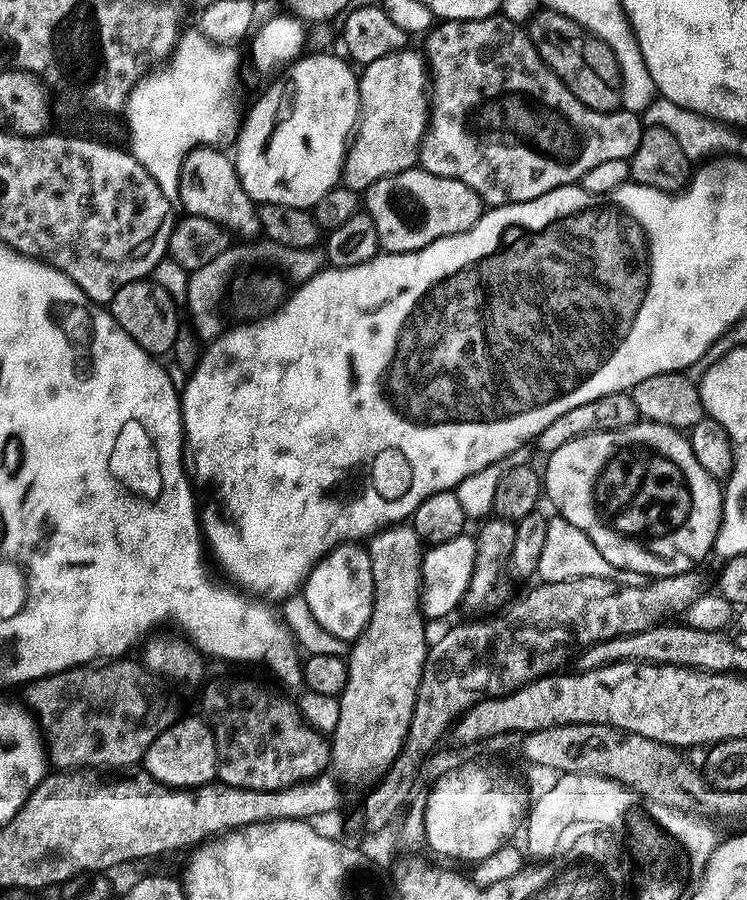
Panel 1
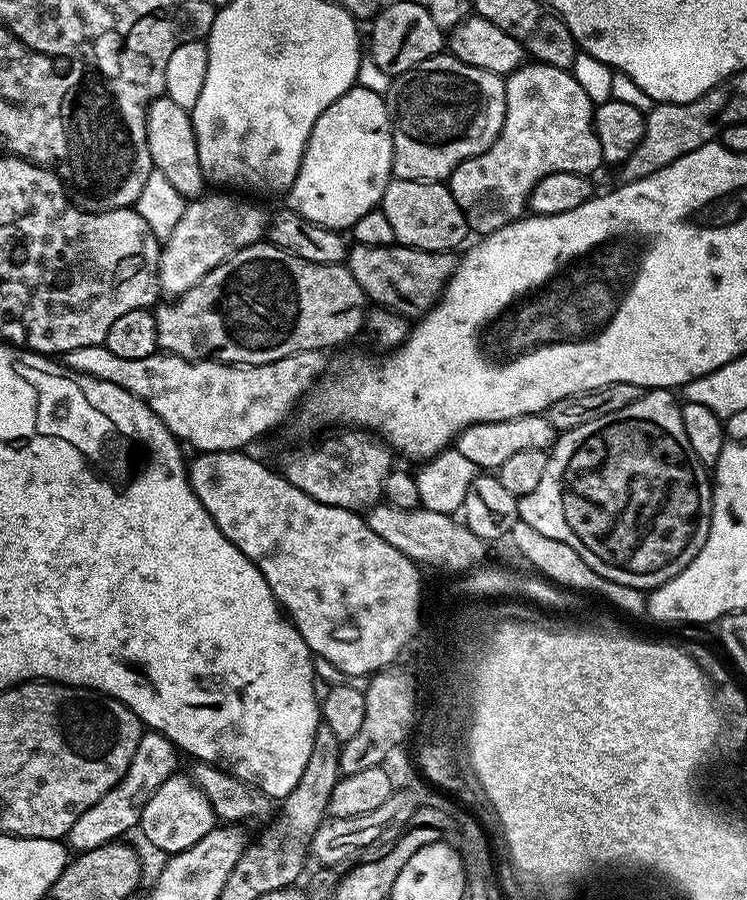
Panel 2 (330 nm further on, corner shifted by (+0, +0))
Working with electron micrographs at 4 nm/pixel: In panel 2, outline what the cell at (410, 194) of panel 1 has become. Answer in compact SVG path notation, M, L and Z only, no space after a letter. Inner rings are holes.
M427 180L388 181L384 197L379 207L386 214L390 227L394 229L396 243L407 248L417 248L427 252L450 252L459 249L459 244L470 236L468 223L454 198L447 183Z

